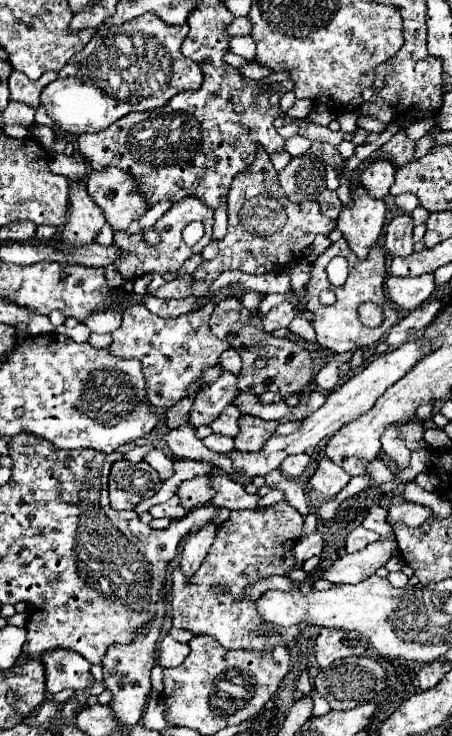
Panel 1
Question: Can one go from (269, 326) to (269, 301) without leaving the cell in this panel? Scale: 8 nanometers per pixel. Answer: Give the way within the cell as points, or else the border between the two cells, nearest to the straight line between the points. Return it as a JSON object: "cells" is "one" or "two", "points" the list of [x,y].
{"cells":"two","points":[[261,316],[265,316],[273,307],[276,307],[279,303],[283,303],[283,301],[290,299]]}

